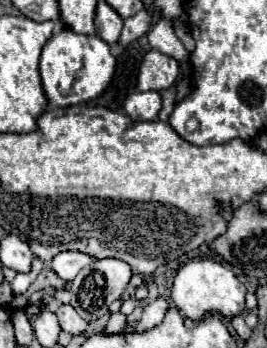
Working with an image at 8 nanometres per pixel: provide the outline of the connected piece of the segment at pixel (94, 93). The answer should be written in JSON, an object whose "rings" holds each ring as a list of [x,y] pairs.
{"rings":[[[64,28],[62,32],[54,34],[40,58],[40,76],[42,76],[42,86],[48,102],[52,106],[74,106],[74,104],[84,104],[90,100],[96,100],[110,84],[112,76],[116,72],[116,58],[110,52],[110,46],[96,34],[76,34],[70,28]]]}

